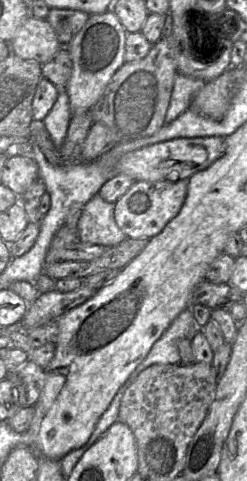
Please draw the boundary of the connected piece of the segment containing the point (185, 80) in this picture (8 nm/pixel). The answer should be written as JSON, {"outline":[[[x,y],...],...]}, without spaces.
{"outline":[[[178,73],[175,77],[165,122],[171,123],[182,113],[190,109],[194,96],[205,83],[204,80]]]}

